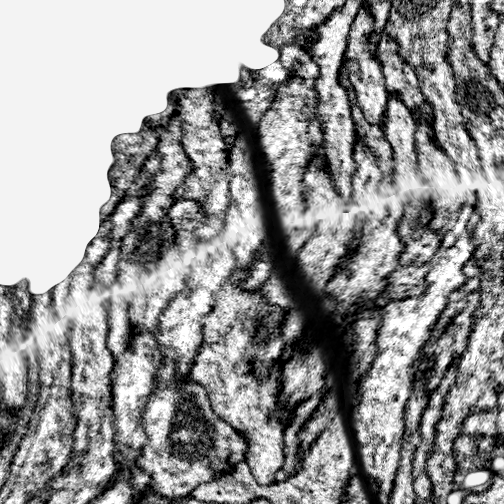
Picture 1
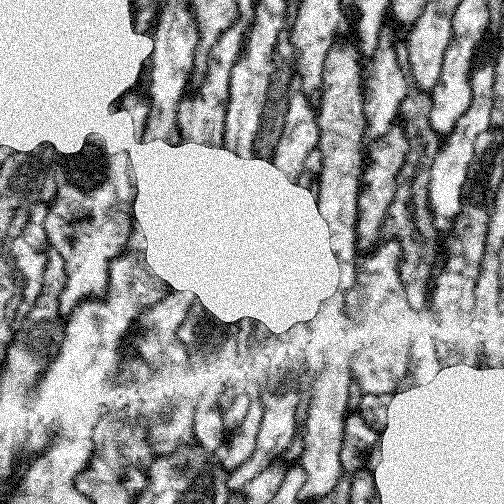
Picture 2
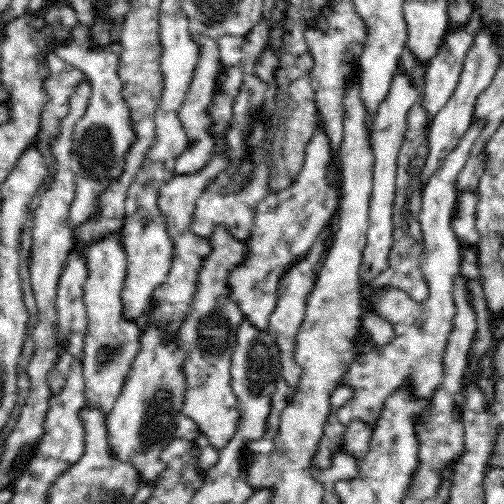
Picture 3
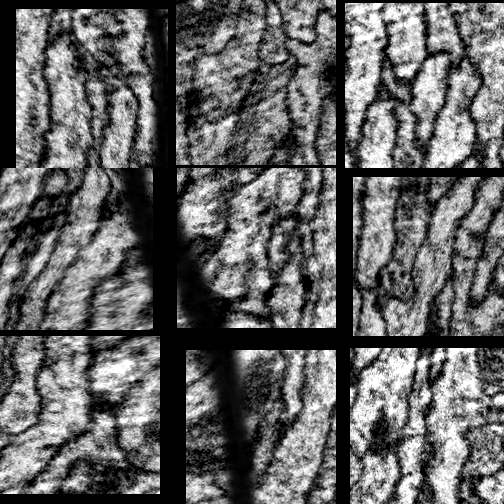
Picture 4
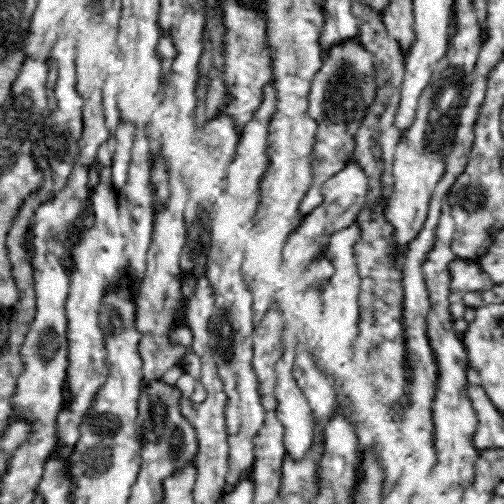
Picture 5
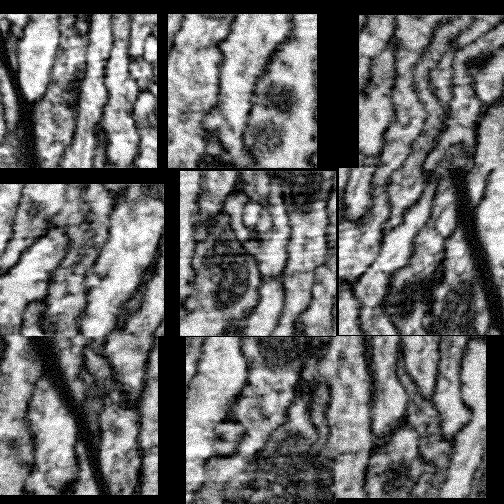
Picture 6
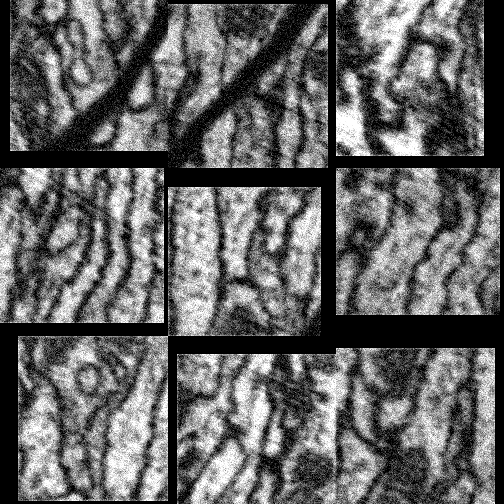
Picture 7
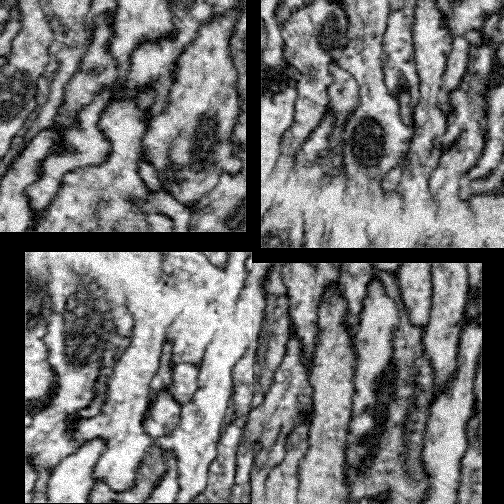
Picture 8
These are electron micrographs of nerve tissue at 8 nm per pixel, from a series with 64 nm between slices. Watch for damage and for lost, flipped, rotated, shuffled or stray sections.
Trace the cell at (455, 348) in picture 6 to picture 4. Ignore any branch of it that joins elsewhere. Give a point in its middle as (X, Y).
(455, 131)

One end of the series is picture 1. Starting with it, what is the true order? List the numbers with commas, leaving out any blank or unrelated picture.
1, 4, 3, 8, 2, 6, 5, 7

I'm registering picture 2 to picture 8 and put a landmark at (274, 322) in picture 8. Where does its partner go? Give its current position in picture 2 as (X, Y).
(277, 85)

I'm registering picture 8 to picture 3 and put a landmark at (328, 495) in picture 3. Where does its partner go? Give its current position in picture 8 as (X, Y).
(155, 450)

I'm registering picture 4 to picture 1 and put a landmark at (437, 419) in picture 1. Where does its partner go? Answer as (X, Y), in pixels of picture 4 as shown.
(435, 409)

